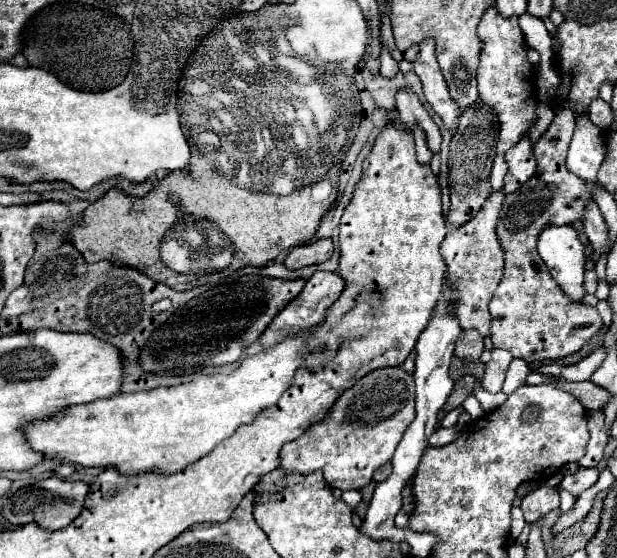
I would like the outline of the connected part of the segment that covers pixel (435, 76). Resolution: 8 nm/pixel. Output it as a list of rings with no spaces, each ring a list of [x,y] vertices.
[[[425,38],[419,44],[419,54],[413,62],[413,72],[419,76],[419,80],[423,84],[423,94],[427,98],[427,102],[431,104],[431,108],[441,116],[445,126],[451,128],[455,124],[455,120],[459,118],[459,112],[457,112],[457,104],[453,104],[449,98],[447,84],[439,70],[433,38]]]

